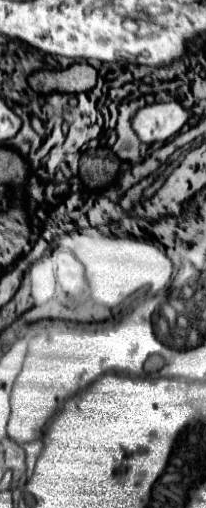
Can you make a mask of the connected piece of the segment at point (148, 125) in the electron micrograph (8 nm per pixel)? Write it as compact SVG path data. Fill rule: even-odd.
M155 102L143 106L131 118L131 128L139 136L141 142L165 142L175 136L189 120L189 110L181 106L181 102Z

